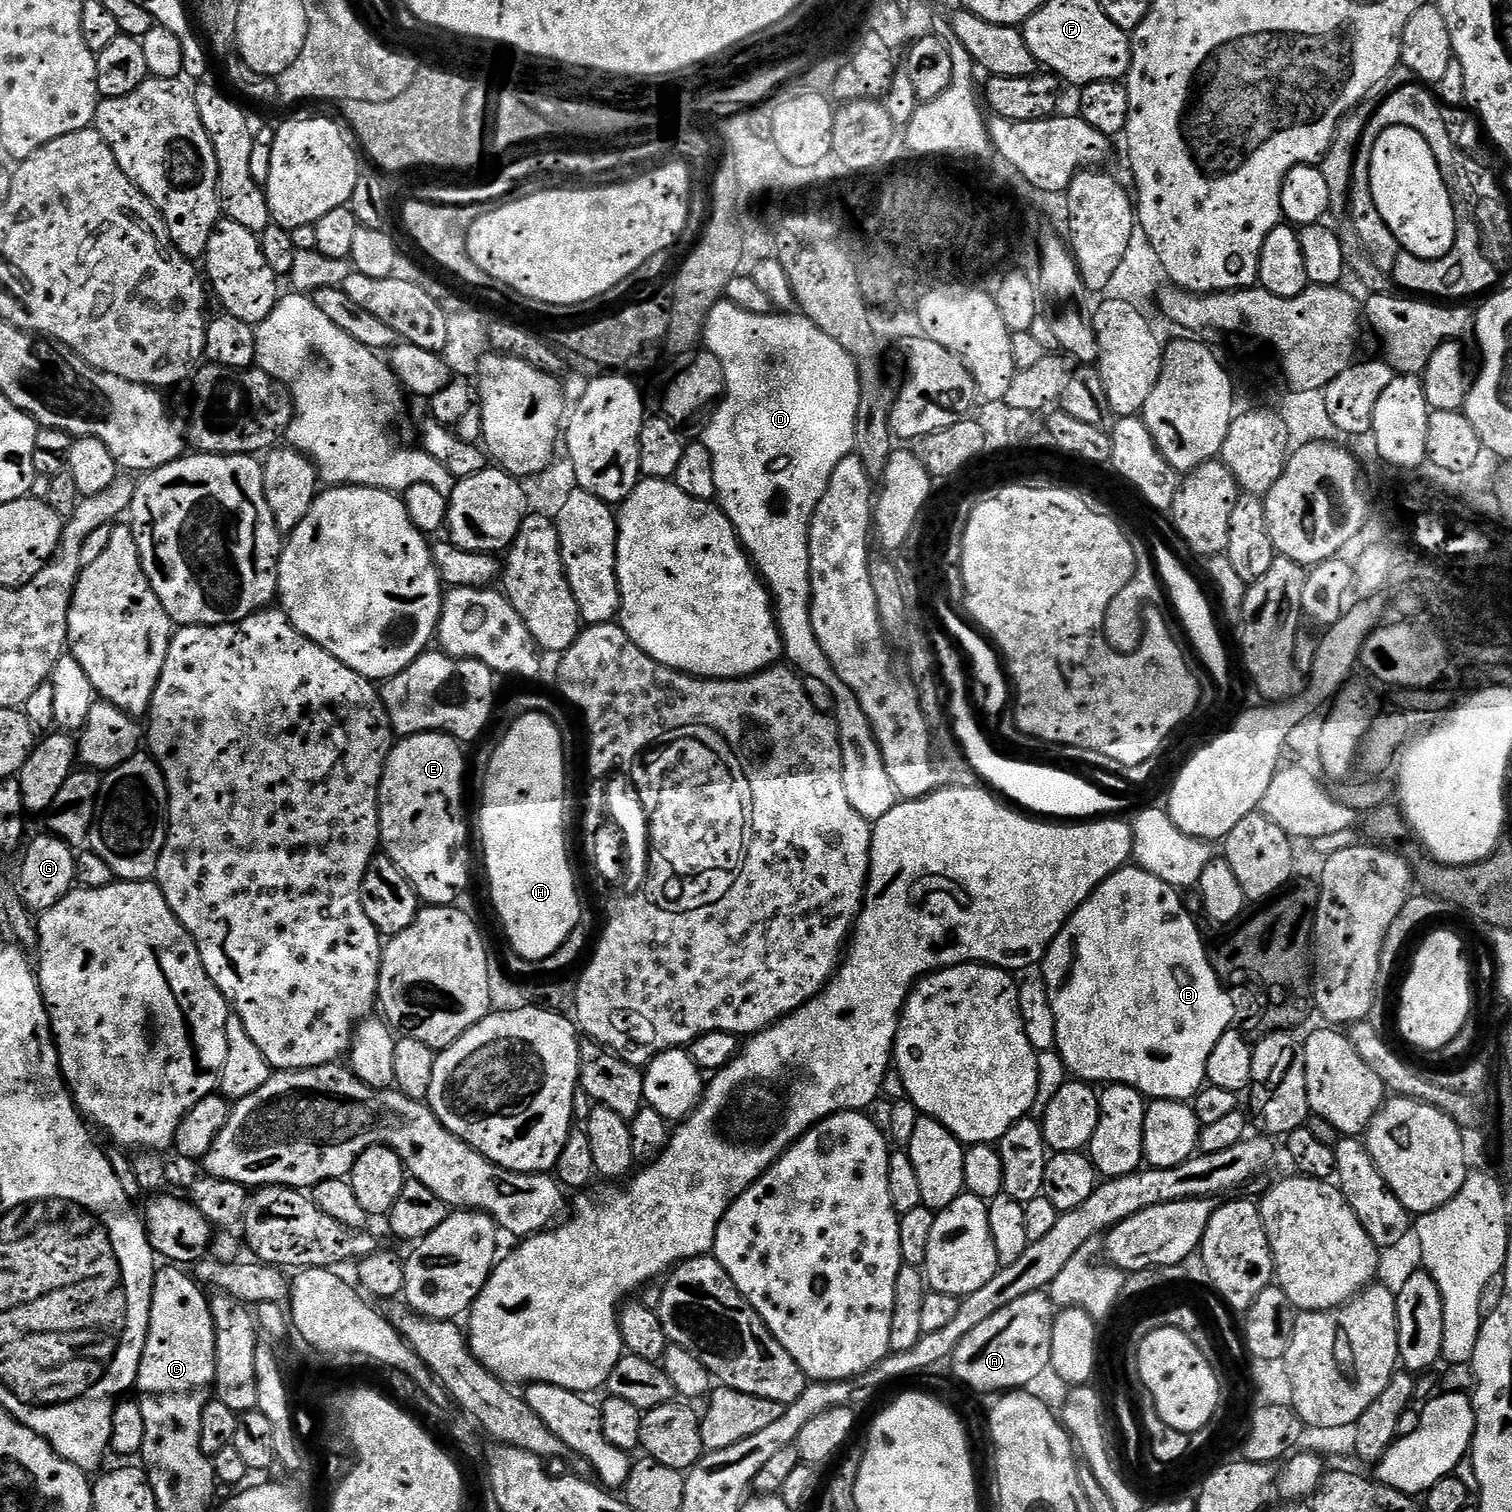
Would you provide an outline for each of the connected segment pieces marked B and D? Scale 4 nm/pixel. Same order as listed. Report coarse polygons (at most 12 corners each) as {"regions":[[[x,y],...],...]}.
{"regions":[[[1125,866],[1042,961],[1077,1080],[1191,1101],[1236,1020],[1181,893]],[[721,302],[702,436],[783,655],[830,690],[846,799],[898,802],[814,634],[808,527],[853,455],[856,361],[803,314]]]}

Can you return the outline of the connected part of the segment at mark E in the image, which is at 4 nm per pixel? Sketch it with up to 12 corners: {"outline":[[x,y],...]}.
{"outline":[[442,732],[393,743],[383,855],[428,906],[468,888],[464,752]]}

